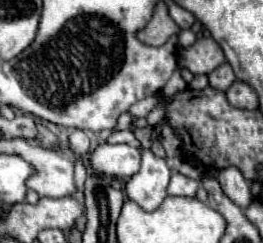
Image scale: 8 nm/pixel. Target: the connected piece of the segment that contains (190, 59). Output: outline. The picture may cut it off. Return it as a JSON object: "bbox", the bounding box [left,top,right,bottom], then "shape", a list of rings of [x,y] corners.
{"bbox":[178,38,226,74],"shape":[[[200,38],[192,46],[180,52],[178,64],[192,74],[210,74],[214,68],[226,62],[222,48],[220,48],[220,62],[218,62],[218,44],[212,38]]]}

